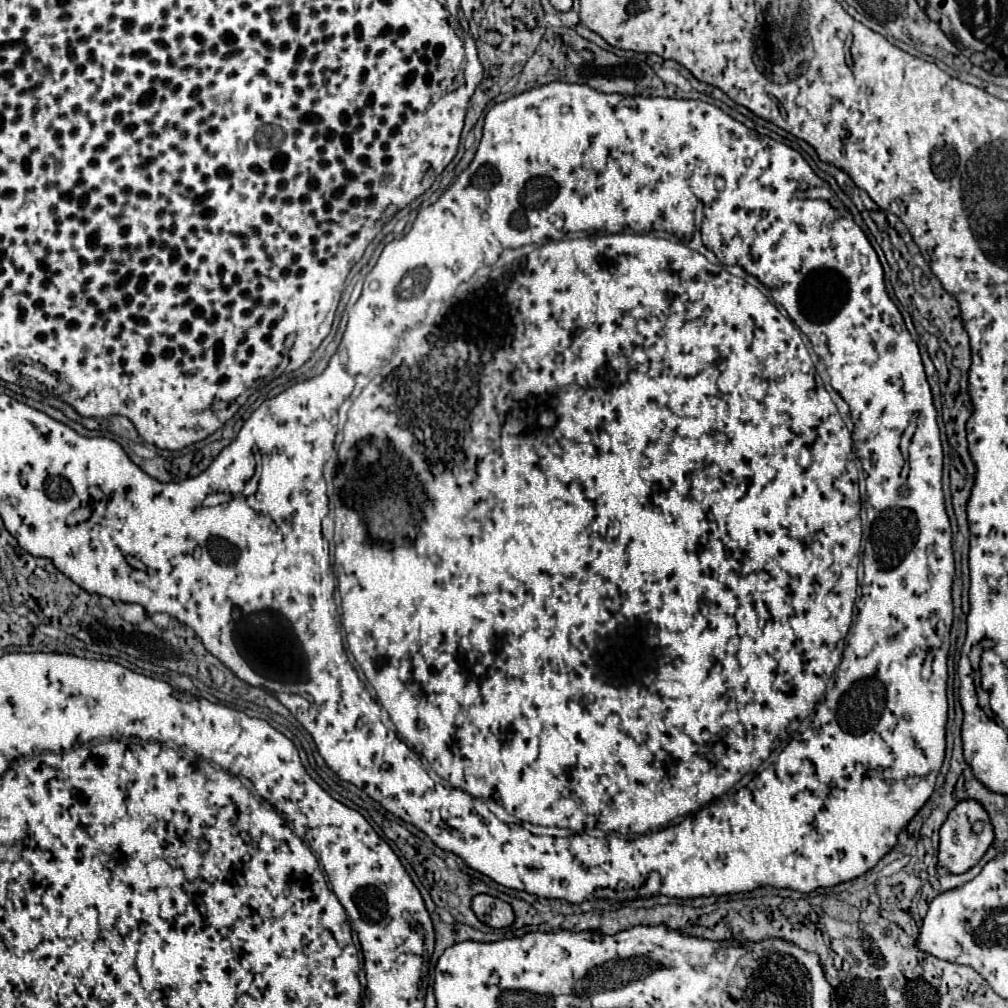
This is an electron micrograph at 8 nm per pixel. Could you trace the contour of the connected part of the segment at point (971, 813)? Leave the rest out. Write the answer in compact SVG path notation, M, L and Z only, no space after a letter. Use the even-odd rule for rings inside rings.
M961 800L947 816L945 824L941 826L941 842L939 842L939 864L947 866L949 872L953 874L961 874L967 872L969 868L973 868L983 854L987 852L987 848L993 842L993 824L989 820L989 814L985 812L985 808L977 802L977 800ZM981 822L981 832L975 832L973 826Z

